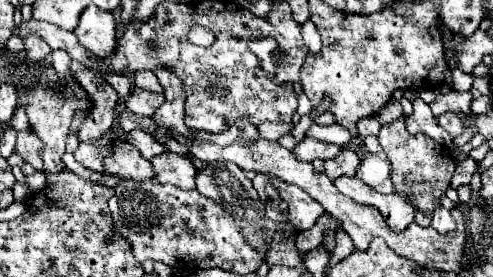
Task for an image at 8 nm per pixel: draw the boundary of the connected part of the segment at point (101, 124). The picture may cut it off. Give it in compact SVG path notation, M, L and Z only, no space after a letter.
M94 70L78 72L76 80L86 90L88 100L92 104L88 118L80 126L78 140L80 142L98 142L102 138L102 134L112 128L116 104L118 104L120 96L116 94L116 90L112 86L108 86L104 82L100 72L94 72Z

